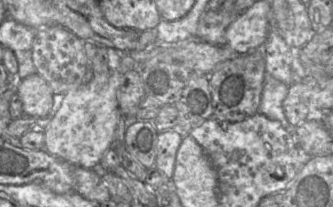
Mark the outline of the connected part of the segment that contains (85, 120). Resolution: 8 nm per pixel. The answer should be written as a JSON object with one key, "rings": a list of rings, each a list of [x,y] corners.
{"rings":[[[122,53],[120,66],[109,74],[96,74],[87,84],[79,84],[68,90],[61,106],[53,114],[44,129],[43,148],[51,155],[87,169],[98,169],[103,155],[112,147],[117,125],[121,116],[117,90],[121,76],[128,70],[136,69],[136,61]]]}

